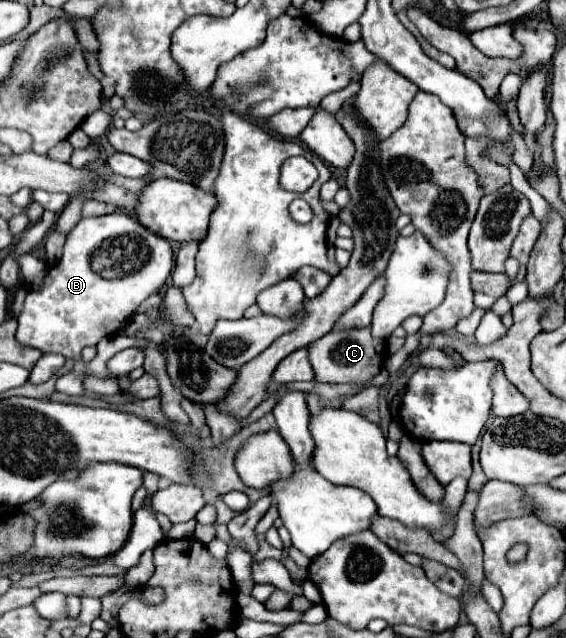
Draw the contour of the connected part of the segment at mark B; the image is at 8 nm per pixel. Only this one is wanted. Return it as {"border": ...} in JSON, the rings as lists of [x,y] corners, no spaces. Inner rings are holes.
{"border":[[[128,213],[80,219],[68,233],[60,261],[48,269],[40,289],[26,295],[16,339],[24,347],[74,359],[74,369],[84,369],[82,349],[122,331],[140,303],[164,285],[170,269],[168,239],[152,233]]]}

